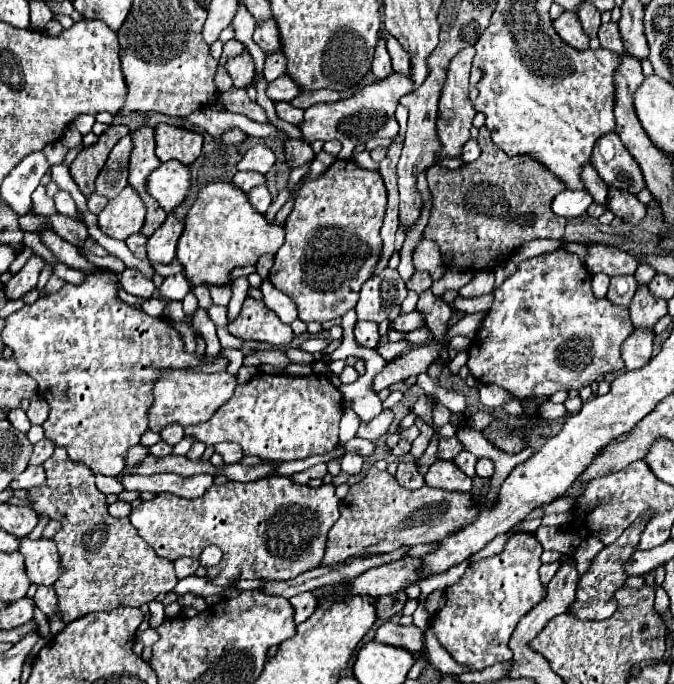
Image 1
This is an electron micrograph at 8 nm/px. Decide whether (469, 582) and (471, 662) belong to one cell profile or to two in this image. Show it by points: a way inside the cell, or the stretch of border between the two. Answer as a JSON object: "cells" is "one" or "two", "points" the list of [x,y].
{"cells":"one","points":[[483,625],[480,639],[479,656]]}

